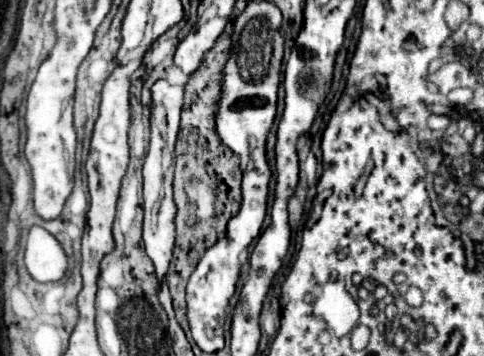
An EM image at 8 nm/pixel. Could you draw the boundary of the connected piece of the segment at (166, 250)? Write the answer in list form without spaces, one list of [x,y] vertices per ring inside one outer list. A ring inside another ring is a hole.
[[[157,82],[151,88],[151,144],[143,164],[143,241],[147,256],[153,260],[159,282],[165,280],[173,246],[175,246],[175,202],[173,199],[173,152],[180,130],[180,115],[184,104],[184,90],[169,82]]]

